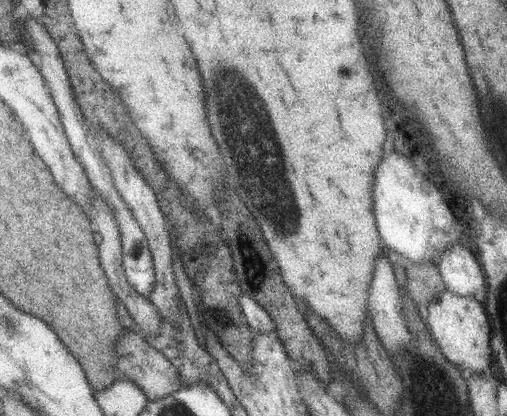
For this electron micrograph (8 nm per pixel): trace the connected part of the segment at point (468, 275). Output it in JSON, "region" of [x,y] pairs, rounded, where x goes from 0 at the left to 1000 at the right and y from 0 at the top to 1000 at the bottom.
{"region":[[[919,584],[888,591],[862,630],[880,697],[901,712],[953,716],[959,659],[943,613]]]}

